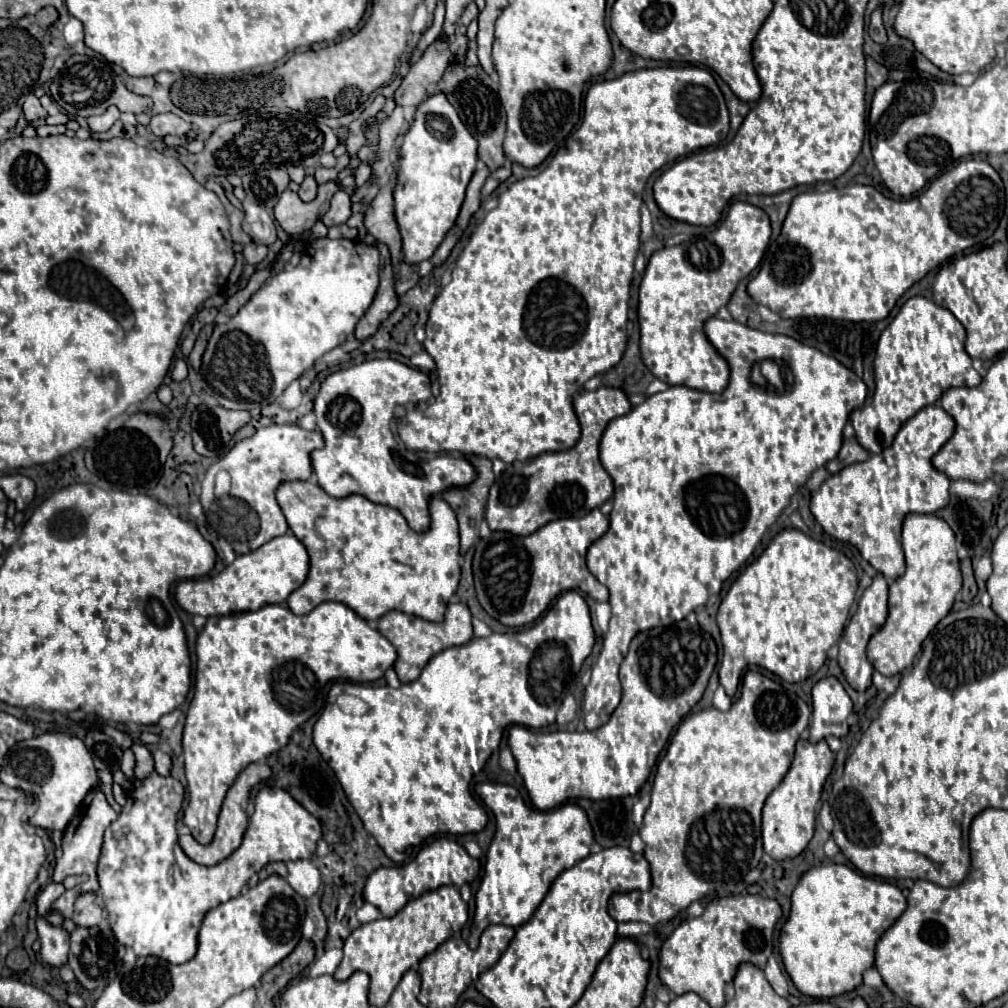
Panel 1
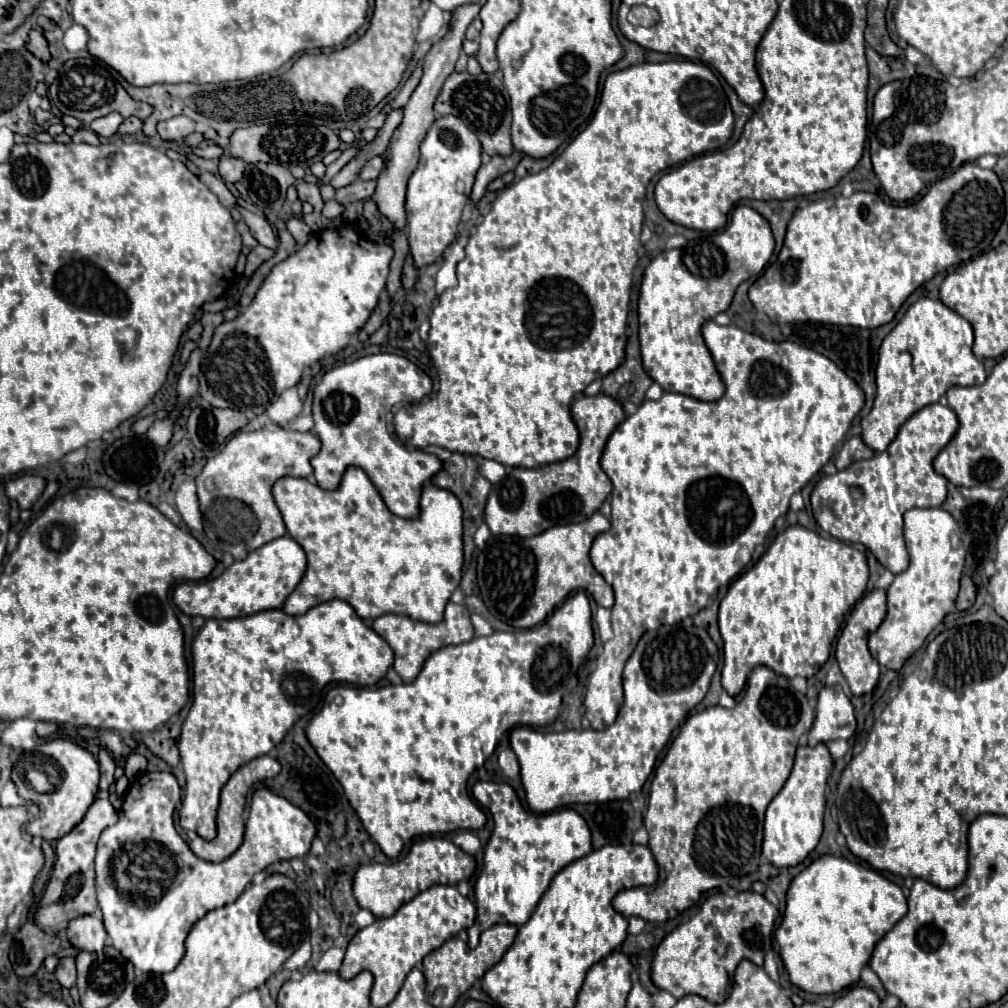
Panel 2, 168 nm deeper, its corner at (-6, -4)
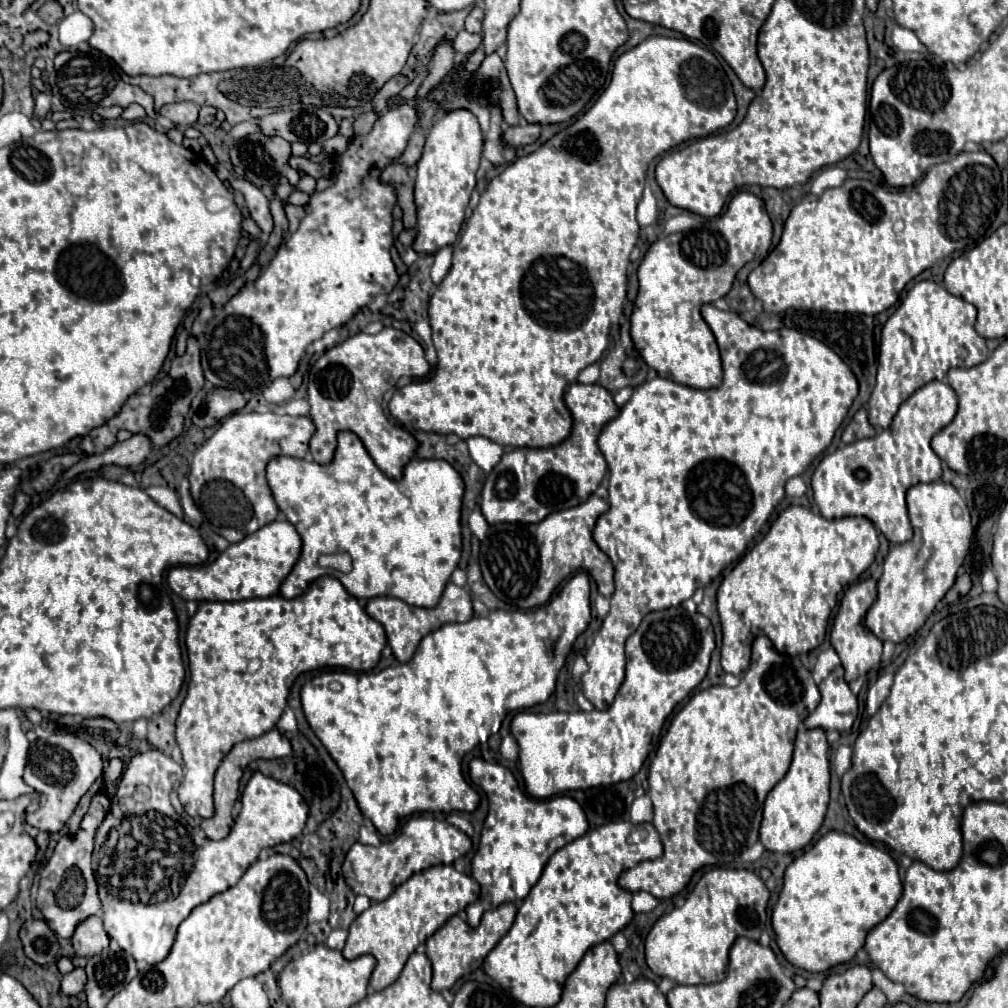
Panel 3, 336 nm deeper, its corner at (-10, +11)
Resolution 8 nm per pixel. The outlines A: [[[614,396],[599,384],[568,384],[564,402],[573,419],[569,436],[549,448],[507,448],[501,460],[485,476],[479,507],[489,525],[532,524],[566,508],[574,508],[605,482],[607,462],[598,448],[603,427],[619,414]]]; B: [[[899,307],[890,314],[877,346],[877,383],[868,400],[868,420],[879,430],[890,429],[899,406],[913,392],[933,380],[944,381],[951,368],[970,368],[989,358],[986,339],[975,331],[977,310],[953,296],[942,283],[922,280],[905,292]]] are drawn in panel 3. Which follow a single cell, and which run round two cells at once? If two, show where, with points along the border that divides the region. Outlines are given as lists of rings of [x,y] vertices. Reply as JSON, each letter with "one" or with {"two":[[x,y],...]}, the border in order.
{"A":"one","B":"one"}

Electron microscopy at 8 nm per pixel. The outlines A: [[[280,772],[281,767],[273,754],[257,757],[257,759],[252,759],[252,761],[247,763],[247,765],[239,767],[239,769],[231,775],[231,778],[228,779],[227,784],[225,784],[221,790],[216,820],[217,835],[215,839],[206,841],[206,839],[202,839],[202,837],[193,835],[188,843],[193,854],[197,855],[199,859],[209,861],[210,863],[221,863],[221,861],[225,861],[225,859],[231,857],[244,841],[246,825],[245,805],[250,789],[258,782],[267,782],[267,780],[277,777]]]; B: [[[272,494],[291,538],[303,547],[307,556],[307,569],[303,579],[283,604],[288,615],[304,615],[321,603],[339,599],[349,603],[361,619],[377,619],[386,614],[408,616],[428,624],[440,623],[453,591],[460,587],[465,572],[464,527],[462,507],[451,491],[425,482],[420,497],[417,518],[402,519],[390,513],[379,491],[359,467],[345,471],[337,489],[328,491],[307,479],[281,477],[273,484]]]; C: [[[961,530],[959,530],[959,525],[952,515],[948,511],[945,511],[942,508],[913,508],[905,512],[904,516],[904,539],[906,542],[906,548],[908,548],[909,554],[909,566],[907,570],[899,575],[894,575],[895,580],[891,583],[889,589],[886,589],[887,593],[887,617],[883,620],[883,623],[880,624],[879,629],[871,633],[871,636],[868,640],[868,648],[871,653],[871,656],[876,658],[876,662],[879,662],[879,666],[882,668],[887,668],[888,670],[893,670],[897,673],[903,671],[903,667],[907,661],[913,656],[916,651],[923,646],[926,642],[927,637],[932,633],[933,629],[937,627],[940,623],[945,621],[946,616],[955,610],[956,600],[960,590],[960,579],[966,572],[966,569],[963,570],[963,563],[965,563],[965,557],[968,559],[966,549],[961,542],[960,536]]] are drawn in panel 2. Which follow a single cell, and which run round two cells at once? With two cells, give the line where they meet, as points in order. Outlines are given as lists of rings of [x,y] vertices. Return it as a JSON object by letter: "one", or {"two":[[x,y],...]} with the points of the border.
{"A":"one","B":"one","C":"one"}

